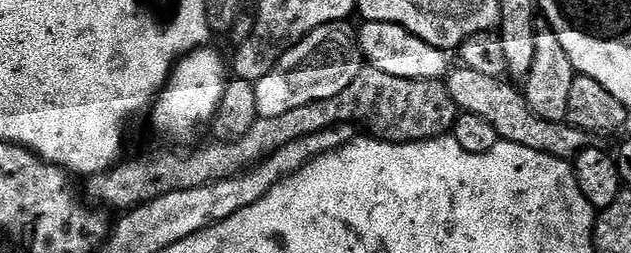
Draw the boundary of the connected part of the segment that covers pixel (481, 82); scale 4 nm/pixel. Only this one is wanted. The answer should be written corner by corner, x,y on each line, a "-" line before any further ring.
466,68
454,69
447,78
449,91
458,111
487,120
487,124
495,128
498,139
523,144
523,148
535,148
535,152
566,160
576,158
581,150
590,145
590,135
578,126
571,126
568,121
552,122
535,116
535,112
531,112
527,104
524,93
518,87
516,90
508,84
513,85
501,78
492,78

